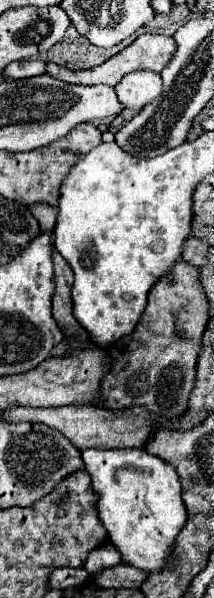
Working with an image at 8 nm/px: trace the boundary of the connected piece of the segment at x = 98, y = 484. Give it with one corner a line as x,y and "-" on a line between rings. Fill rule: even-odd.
87,448
81,456
85,470
93,478
93,490
99,494
99,518
109,532
109,540
119,550
121,560
143,572
163,570
163,566
167,566
167,558
171,558
171,550
175,550
175,538
189,518
181,498
181,482
175,468
171,468
161,458
147,454
143,448

